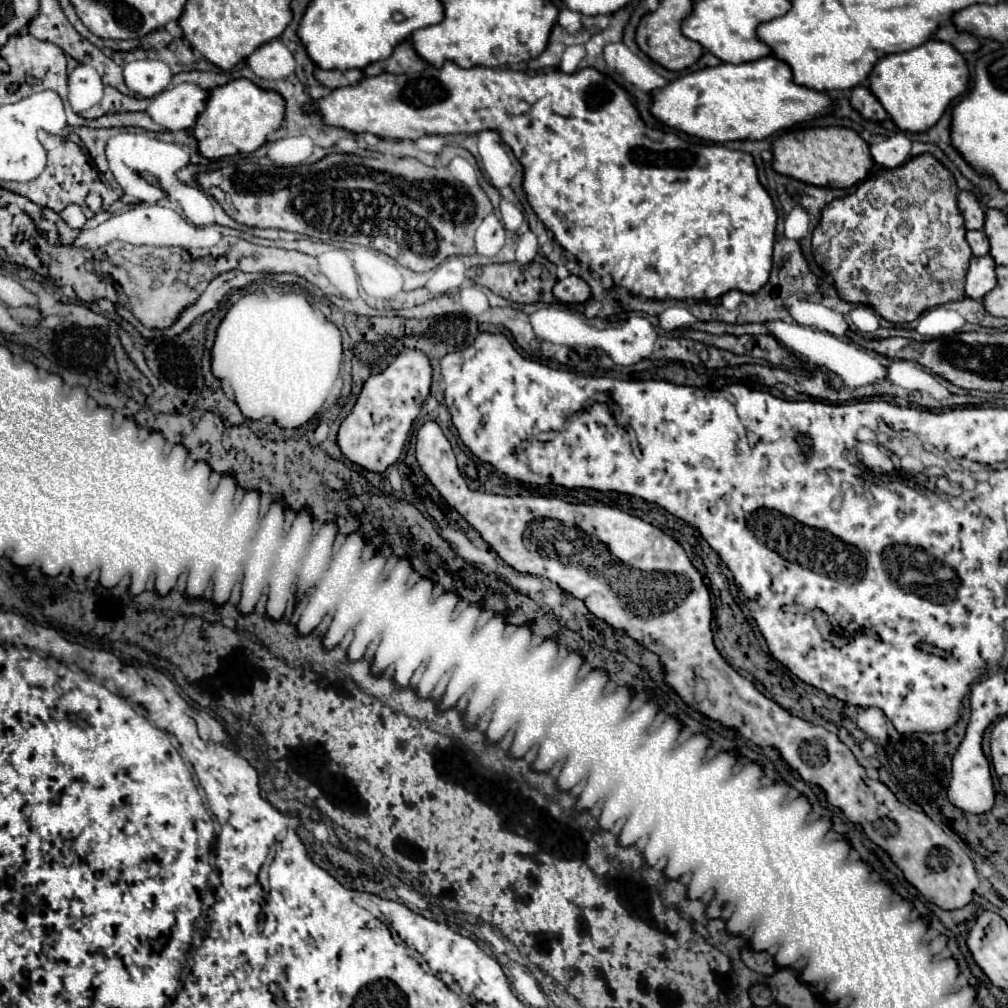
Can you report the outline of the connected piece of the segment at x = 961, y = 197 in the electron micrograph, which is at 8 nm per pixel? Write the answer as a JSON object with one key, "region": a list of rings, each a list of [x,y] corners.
{"region":[[[960,191],[958,193],[958,209],[962,211],[966,229],[982,229],[982,225],[984,225],[984,207],[980,205],[980,201],[976,199],[974,193]]]}

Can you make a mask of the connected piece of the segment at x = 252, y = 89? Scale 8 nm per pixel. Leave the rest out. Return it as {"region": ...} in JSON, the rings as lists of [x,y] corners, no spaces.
{"region":[[[234,79],[210,91],[204,111],[198,115],[192,135],[198,141],[198,153],[206,159],[220,159],[236,153],[256,151],[266,137],[282,125],[284,99],[274,91],[262,91],[248,79]]]}

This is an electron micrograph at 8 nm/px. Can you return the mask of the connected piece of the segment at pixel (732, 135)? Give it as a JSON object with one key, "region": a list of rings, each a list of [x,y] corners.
{"region":[[[772,55],[756,59],[756,61],[740,63],[740,65],[720,63],[718,67],[706,67],[706,69],[682,75],[660,89],[654,89],[650,95],[652,95],[650,113],[662,125],[682,131],[690,137],[712,141],[712,143],[726,143],[726,141],[738,141],[738,139],[750,139],[750,141],[766,139],[774,133],[790,129],[792,125],[800,121],[810,121],[812,117],[826,113],[832,105],[832,99],[828,95],[796,85],[792,81],[790,67]]]}

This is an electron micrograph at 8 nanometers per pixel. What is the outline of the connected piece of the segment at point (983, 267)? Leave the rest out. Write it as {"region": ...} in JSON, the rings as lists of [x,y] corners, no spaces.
{"region":[[[990,255],[970,259],[970,267],[966,273],[966,285],[964,285],[966,297],[982,299],[988,291],[992,291],[996,287],[994,267],[996,267],[996,263]]]}

